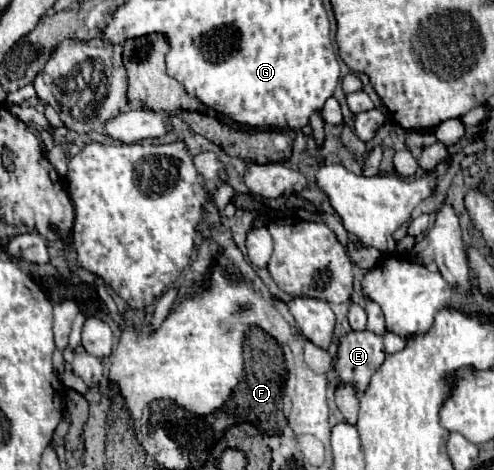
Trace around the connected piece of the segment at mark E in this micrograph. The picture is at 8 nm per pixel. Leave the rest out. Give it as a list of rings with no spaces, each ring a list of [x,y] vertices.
[[[348,332],[338,344],[336,374],[340,382],[354,382],[362,396],[372,374],[382,366],[386,354],[382,336],[372,332]]]

